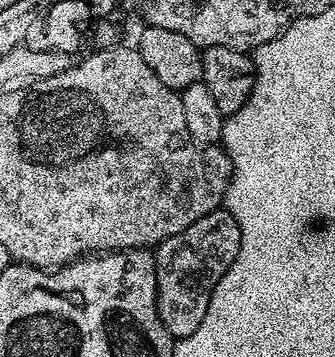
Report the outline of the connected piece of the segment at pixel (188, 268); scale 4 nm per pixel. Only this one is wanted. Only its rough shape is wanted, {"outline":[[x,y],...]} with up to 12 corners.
{"outline":[[223,208],[155,247],[158,316],[174,340],[202,324],[234,264]]}

